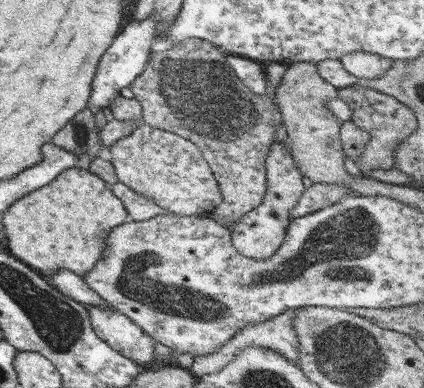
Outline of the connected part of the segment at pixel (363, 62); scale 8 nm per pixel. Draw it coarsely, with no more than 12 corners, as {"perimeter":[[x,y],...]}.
{"perimeter":[[354,51],[338,57],[349,74],[361,79],[383,75],[392,59]]}

